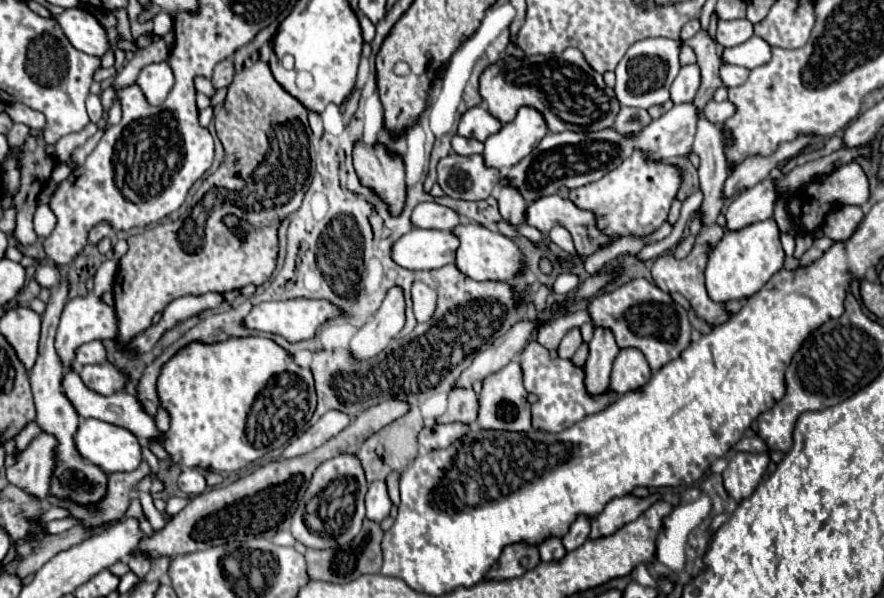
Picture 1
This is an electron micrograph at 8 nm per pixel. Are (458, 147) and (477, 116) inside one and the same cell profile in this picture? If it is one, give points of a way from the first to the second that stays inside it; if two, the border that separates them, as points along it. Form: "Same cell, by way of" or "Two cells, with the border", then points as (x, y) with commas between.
Two cells, with the border (457, 134), (461, 135), (462, 137), (474, 138), (478, 139), (478, 141), (484, 142)

